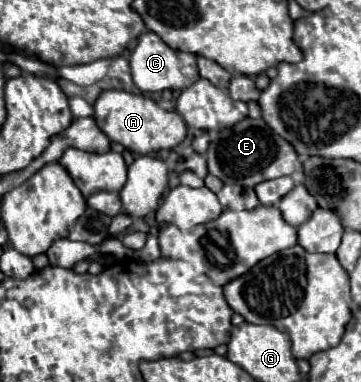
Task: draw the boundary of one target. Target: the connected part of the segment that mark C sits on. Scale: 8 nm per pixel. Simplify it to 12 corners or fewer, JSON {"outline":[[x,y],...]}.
{"outline":[[145,31],[131,53],[141,91],[185,89],[200,76],[193,53]]}

